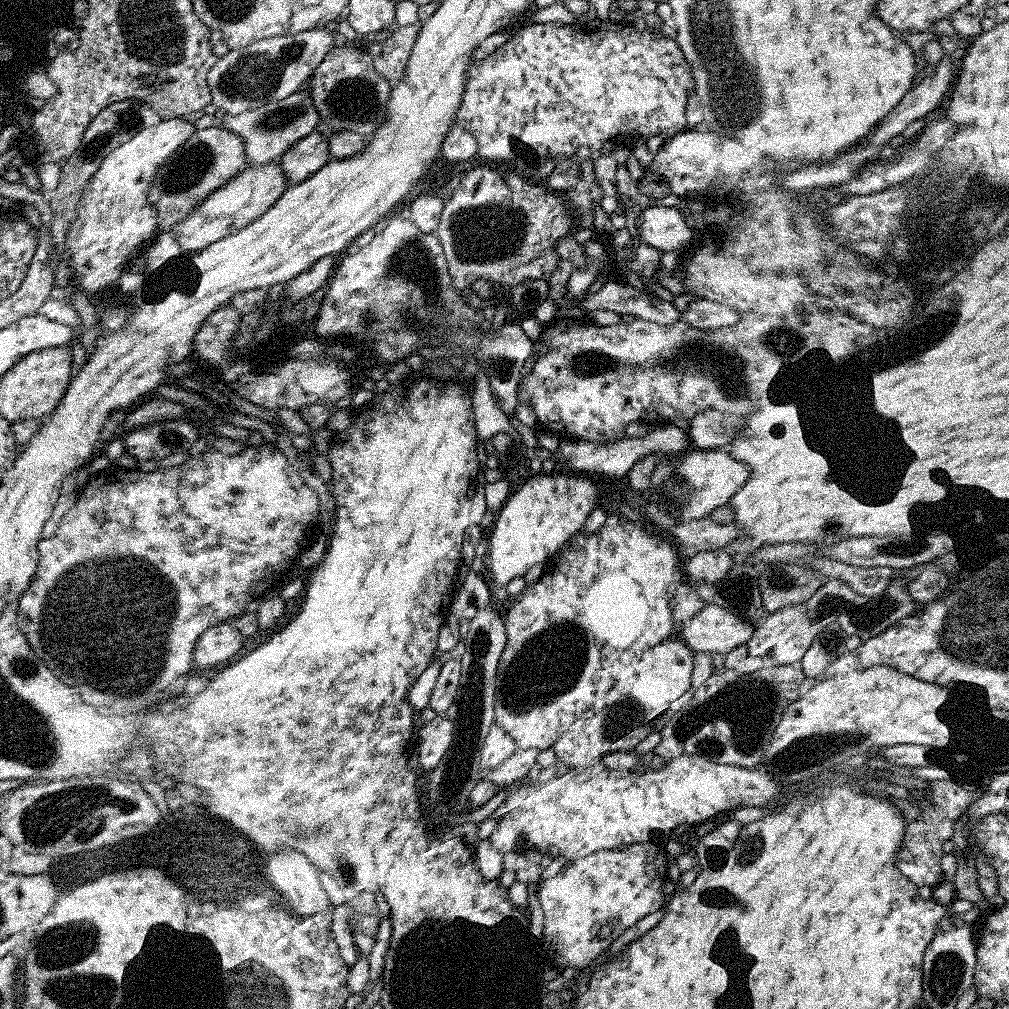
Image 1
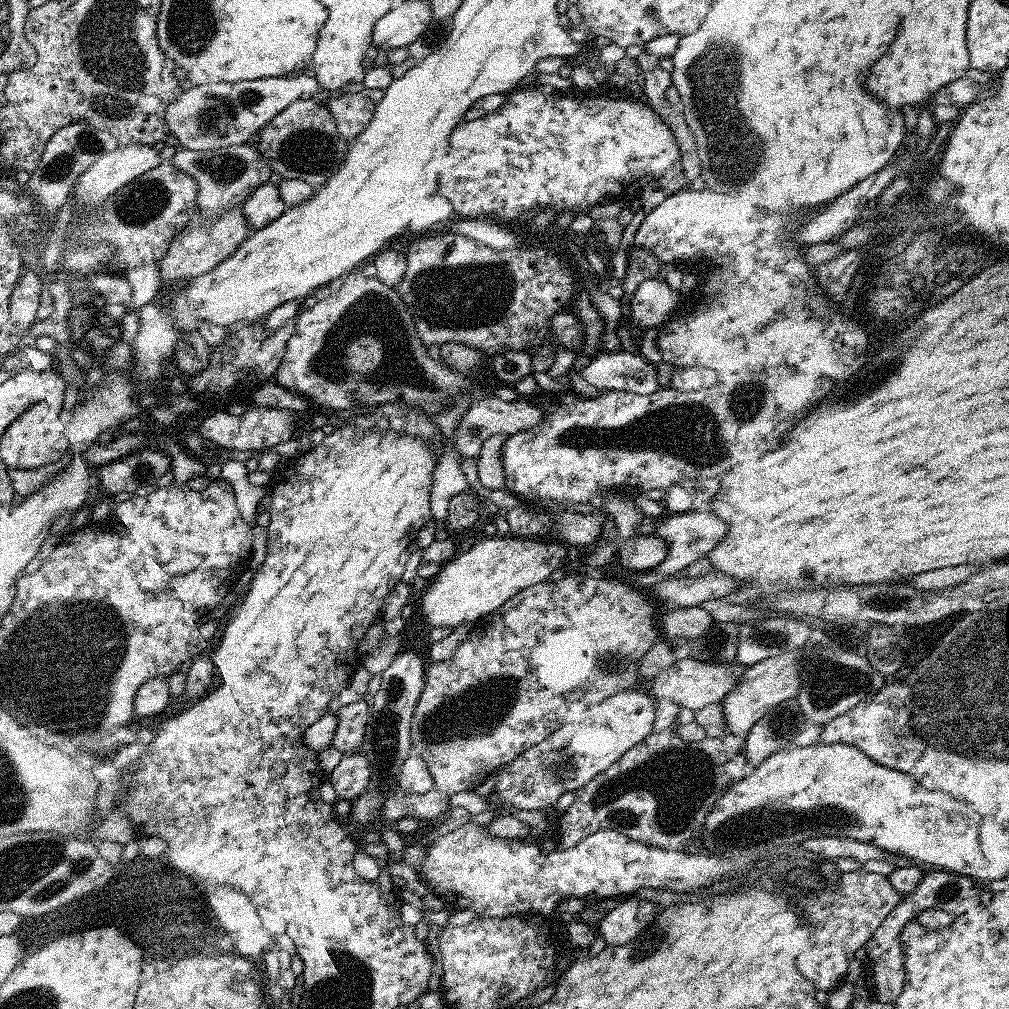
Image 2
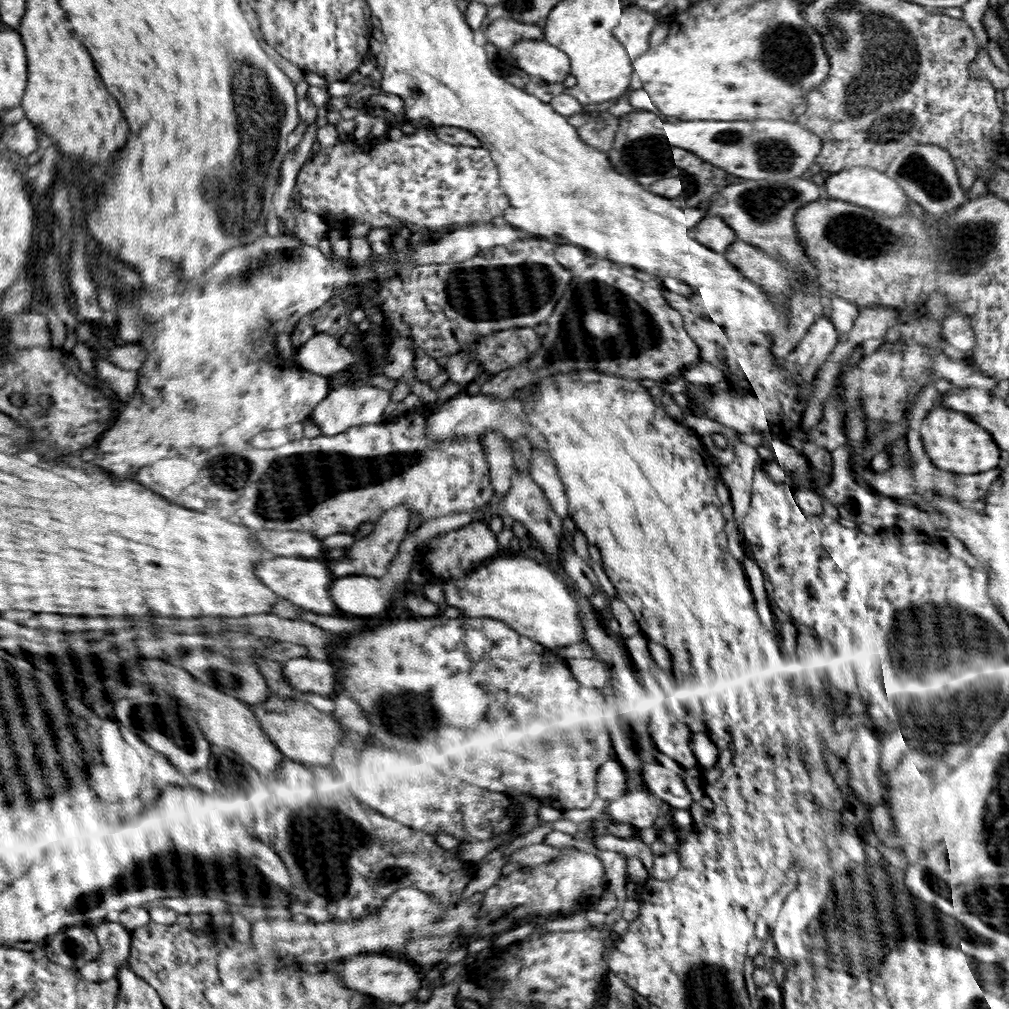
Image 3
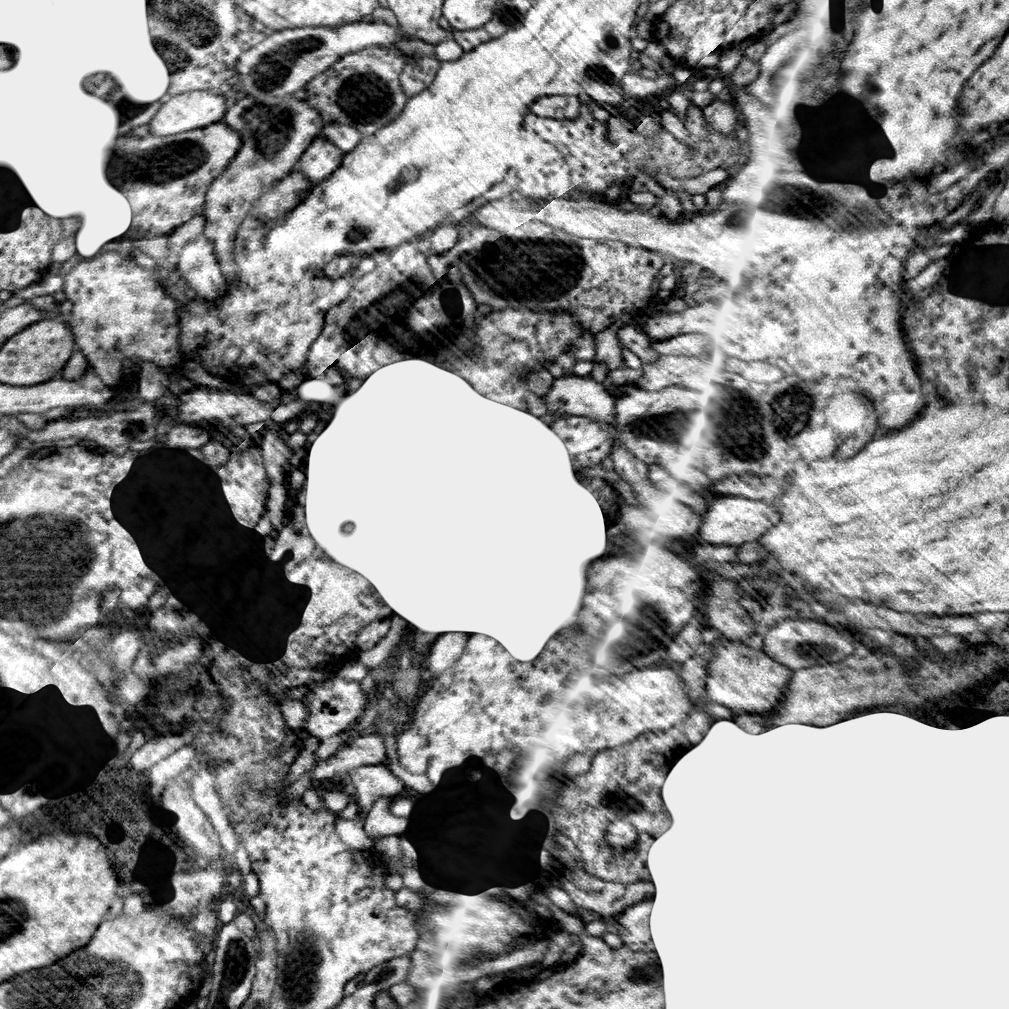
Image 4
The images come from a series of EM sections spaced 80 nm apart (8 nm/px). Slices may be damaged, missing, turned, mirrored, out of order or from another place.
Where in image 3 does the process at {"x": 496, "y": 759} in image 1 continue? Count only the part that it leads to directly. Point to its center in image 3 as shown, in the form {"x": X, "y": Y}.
{"x": 610, "y": 779}

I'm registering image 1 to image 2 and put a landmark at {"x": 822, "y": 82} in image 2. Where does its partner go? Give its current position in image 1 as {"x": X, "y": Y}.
{"x": 826, "y": 19}

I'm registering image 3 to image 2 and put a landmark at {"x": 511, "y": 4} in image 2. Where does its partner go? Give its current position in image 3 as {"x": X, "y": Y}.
{"x": 430, "y": 42}

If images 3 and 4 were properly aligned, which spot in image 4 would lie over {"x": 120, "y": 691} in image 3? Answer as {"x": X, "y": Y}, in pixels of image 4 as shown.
{"x": 910, "y": 698}

